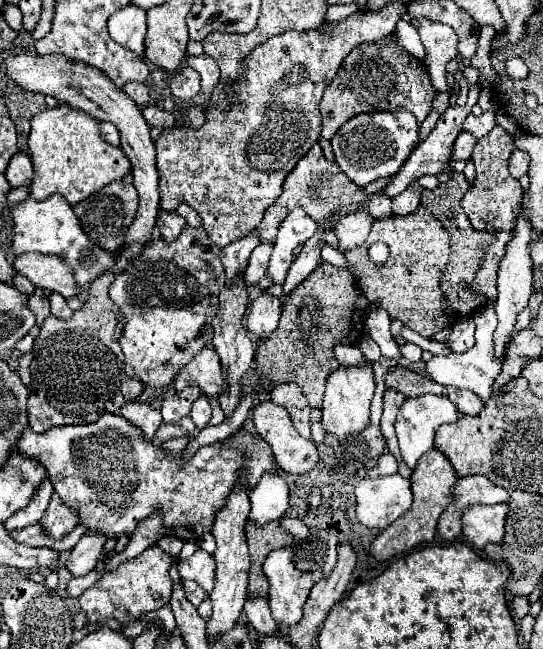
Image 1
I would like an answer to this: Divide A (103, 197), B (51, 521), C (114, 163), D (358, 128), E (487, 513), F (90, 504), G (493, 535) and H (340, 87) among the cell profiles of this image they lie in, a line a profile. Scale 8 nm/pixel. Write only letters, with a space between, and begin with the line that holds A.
A
B
C
D
E G
F
H

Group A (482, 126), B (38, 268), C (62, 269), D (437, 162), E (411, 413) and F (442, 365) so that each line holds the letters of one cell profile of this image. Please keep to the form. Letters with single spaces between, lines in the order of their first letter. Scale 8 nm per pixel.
A
B C
D
E
F

